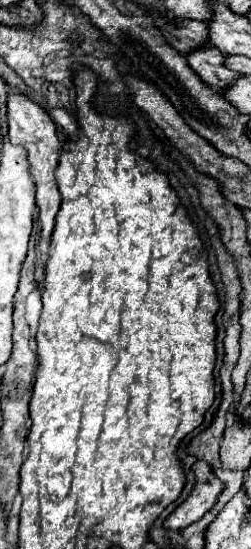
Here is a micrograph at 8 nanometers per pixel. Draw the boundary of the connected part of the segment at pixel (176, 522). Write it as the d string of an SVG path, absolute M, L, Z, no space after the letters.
M197 461L195 467L197 483L185 503L181 503L165 521L169 529L185 529L187 525L199 521L215 503L221 491L225 489L223 481L213 473L213 469L205 461Z

